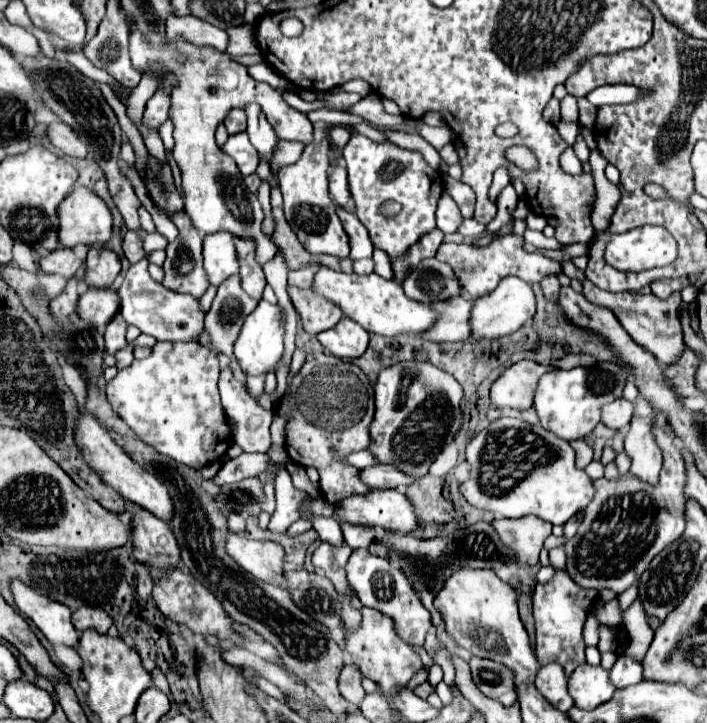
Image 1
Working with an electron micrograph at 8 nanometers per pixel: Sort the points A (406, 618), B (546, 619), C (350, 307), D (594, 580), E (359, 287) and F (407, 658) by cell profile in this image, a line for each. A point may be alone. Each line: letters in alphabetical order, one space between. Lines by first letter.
A
B
C E
D
F

